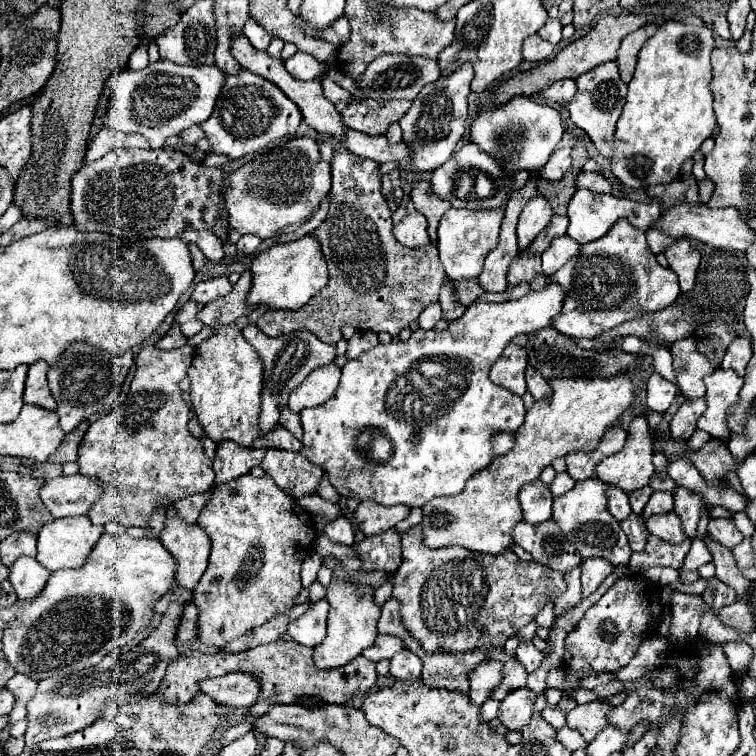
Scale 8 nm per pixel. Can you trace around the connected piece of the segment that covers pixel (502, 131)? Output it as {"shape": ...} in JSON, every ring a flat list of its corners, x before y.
{"shape":[[516,96,508,104,480,114,472,122,470,140,474,144,478,144,478,148,482,152,502,158,508,172,512,172,512,170,514,172,518,172,518,170,538,172,544,168,550,154,562,140,562,132,564,132,564,128,562,128,560,114,554,108,550,108,546,104,538,104,528,96]]}

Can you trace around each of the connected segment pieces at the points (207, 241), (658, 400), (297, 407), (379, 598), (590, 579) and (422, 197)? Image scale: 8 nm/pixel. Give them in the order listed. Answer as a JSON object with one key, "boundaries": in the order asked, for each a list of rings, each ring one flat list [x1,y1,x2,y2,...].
{"boundaries":[[[186,230,182,234,182,240,188,244,196,244,204,256,212,262,220,262,224,258,224,250,222,250,222,242,216,238,214,232,196,232,196,230]],[[652,374,648,380,648,408,664,414,676,396,676,386,662,378,660,374]],[[328,364,328,366,320,366,314,372,310,372,302,384,290,394,288,398,288,408,292,412,300,412,302,408,308,406,318,406,324,404,338,388,338,380,340,380,342,370,336,364]],[[388,574,388,576,386,576,386,582,376,590,374,600,376,600,378,606,382,606,390,596,392,596,392,574]],[[586,558,580,564,580,580,582,580,582,596,590,596,600,584,602,580,612,572,612,564,608,564,608,560,600,560,600,558]],[[414,182,410,200,412,200,414,208,428,218,428,234,430,234,430,240,436,242,438,222,444,216,444,212,450,208,450,202,442,200,438,194,434,194,428,182]]]}

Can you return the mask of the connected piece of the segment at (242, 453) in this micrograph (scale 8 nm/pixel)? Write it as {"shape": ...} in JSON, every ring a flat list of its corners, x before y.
{"shape":[[232,440,218,442,216,458,214,458,214,484,224,484,228,480,240,478,242,474,248,474,252,466,258,466,264,458,264,448,246,448]]}

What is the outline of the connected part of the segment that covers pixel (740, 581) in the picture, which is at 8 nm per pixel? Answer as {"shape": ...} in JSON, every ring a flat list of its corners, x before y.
{"shape":[[708,536,704,538,706,546,710,548,712,556,714,556,714,564,716,564,716,578,722,580,724,584,728,584,730,588,734,588,736,598,738,600,746,600,748,592,750,592,750,580,742,576,742,572,736,566,736,560,732,556,732,552,728,548,724,548,722,544,716,544,712,540,708,540]]}

